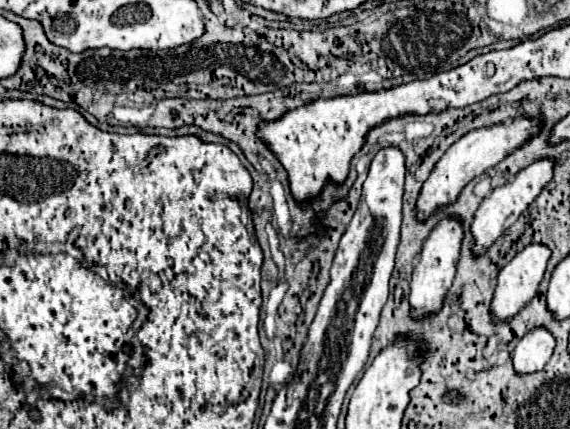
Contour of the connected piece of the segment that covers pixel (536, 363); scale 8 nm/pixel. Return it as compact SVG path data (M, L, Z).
M534 329L520 339L512 353L514 371L520 375L542 371L554 351L554 337L546 329Z

